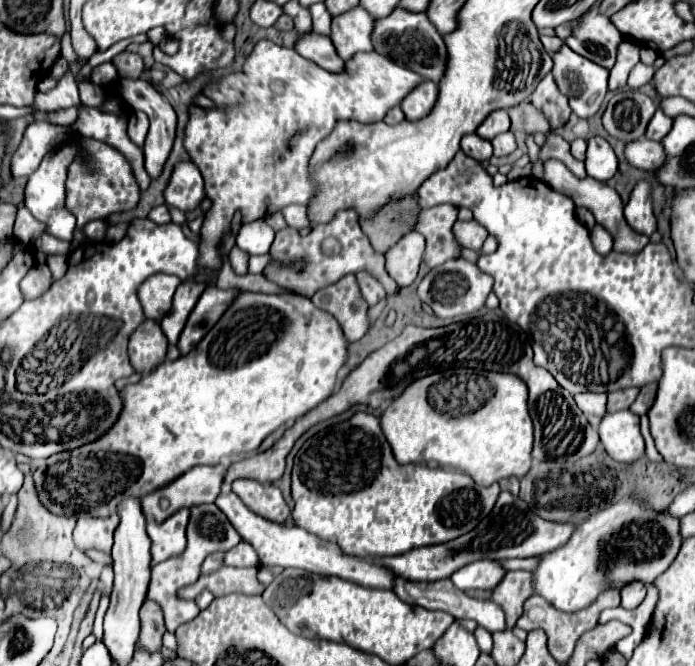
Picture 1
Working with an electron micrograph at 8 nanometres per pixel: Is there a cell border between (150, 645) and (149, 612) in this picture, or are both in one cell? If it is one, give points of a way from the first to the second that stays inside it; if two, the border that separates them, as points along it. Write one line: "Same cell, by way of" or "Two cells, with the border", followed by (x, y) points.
Same cell, by way of (148, 629)

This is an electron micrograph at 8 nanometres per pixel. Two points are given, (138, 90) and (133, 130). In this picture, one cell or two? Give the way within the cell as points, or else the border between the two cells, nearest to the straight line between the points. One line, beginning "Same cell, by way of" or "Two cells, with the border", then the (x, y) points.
Two cells, with the border (132, 111), (143, 111), (150, 118), (150, 128), (148, 134), (146, 135), (146, 140), (144, 141), (144, 144), (141, 147)

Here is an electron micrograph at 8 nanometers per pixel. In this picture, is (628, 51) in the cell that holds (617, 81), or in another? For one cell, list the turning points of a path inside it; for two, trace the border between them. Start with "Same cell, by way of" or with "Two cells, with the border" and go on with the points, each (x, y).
Same cell, by way of (622, 66)

